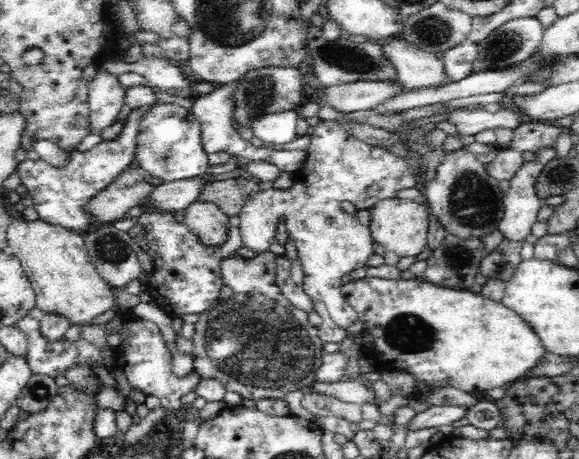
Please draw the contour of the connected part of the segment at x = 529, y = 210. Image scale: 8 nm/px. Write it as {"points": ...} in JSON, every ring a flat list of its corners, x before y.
{"points":[[546,147,536,151,535,159,524,162,517,175,510,181,510,190,503,199,503,218,499,221,499,230,510,241,524,242,531,234,532,225,540,211,540,202,536,194,536,179,542,168,556,158,556,148]]}

